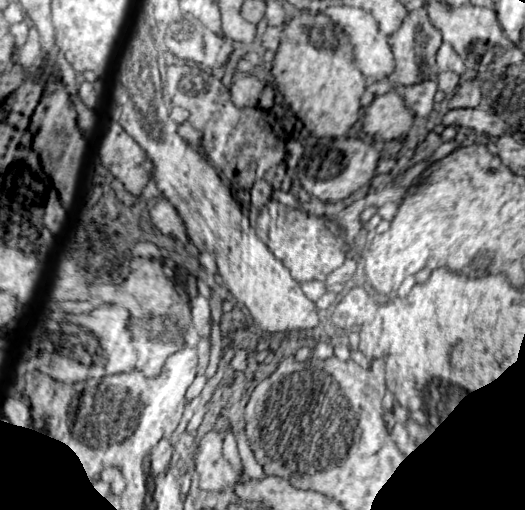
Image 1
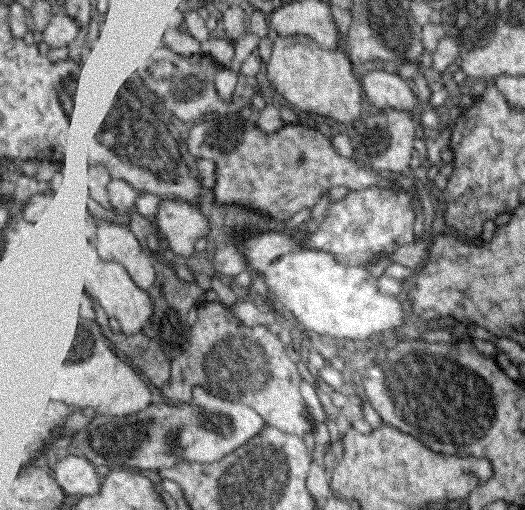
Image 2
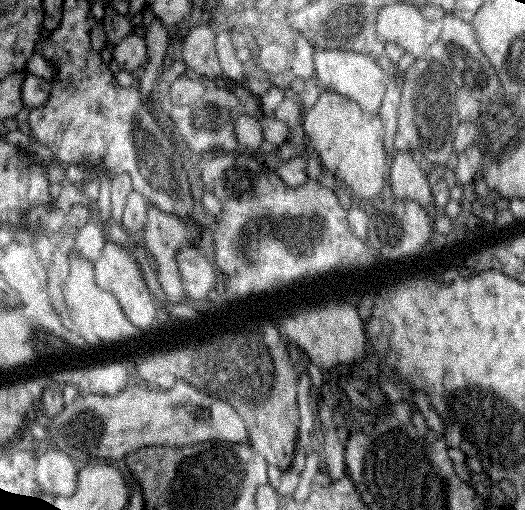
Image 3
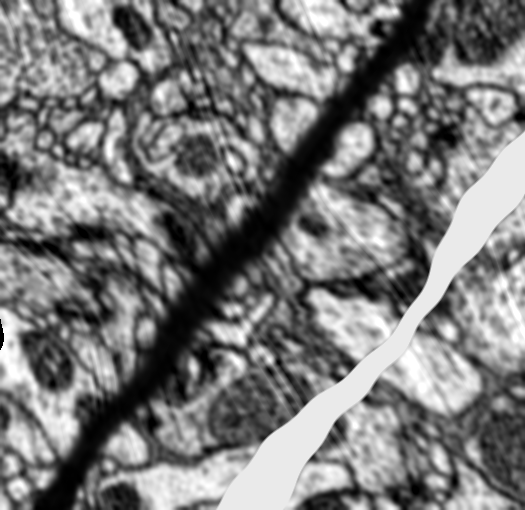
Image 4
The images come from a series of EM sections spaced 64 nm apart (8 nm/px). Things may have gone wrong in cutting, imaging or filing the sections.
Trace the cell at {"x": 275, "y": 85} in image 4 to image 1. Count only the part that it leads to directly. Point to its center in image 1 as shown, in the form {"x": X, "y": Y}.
{"x": 371, "y": 48}

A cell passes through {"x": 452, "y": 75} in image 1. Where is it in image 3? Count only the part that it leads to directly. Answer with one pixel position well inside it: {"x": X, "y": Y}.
{"x": 466, "y": 133}

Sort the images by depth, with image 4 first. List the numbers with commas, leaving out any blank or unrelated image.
4, 3, 2, 1

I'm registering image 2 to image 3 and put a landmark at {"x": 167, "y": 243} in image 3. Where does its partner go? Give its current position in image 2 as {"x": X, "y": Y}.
{"x": 155, "y": 209}

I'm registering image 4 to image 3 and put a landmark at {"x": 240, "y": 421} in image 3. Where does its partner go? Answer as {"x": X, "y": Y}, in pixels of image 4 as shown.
{"x": 324, "y": 463}

